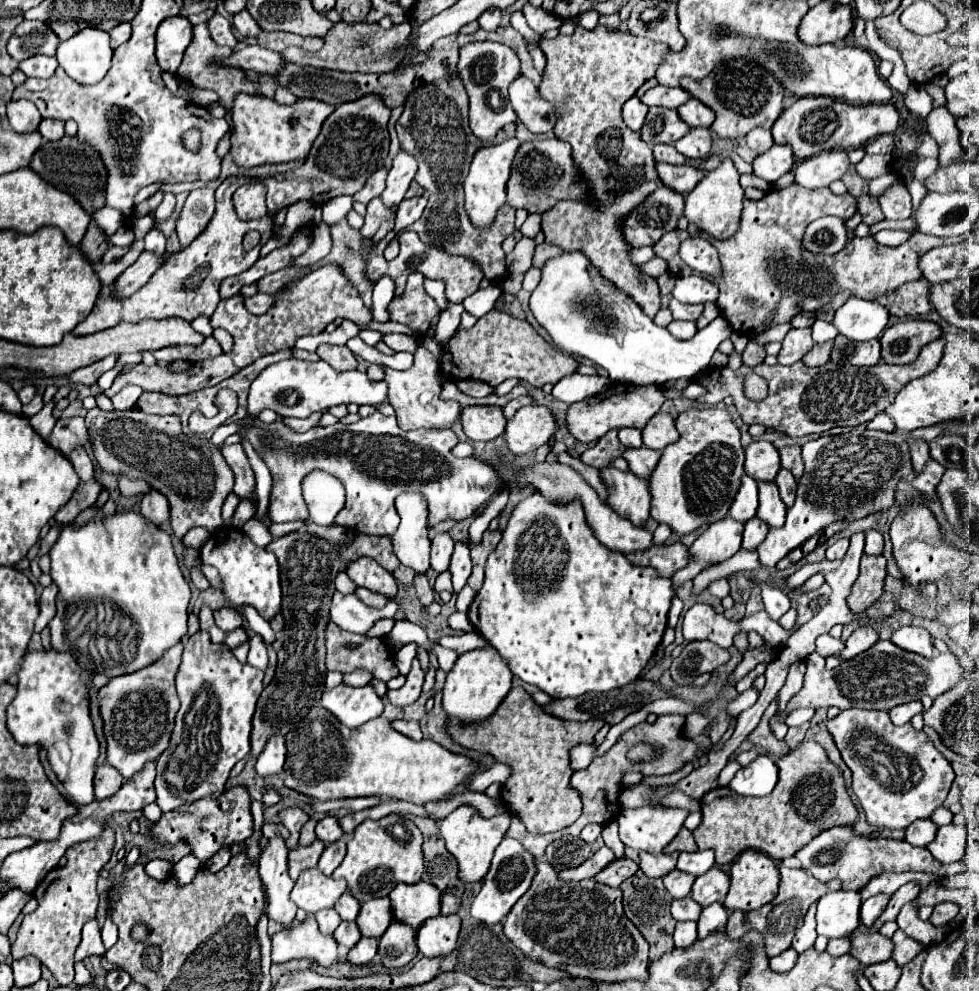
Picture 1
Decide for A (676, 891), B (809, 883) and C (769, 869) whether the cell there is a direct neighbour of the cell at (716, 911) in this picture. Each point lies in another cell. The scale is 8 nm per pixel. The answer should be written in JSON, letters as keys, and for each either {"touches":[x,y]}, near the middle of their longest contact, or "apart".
{"A":"apart","B":{"touches":[726,923]},"C":{"touches":[725,907]}}

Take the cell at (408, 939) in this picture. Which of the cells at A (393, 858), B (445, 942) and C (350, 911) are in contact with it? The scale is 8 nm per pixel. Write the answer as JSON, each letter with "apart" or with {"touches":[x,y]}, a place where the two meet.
{"A":"apart","B":{"touches":[415,941]},"C":"apart"}

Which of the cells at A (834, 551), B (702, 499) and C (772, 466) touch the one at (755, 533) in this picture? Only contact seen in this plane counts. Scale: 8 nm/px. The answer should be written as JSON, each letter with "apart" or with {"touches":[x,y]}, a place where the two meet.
{"A":"apart","B":"apart","C":"apart"}

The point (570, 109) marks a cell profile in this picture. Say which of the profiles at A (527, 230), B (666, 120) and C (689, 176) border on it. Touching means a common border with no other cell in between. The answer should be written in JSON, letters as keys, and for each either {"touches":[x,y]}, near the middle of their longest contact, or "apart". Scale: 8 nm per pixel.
{"A":{"touches":[541,222]},"B":{"touches":[644,140]},"C":{"touches":[658,174]}}

